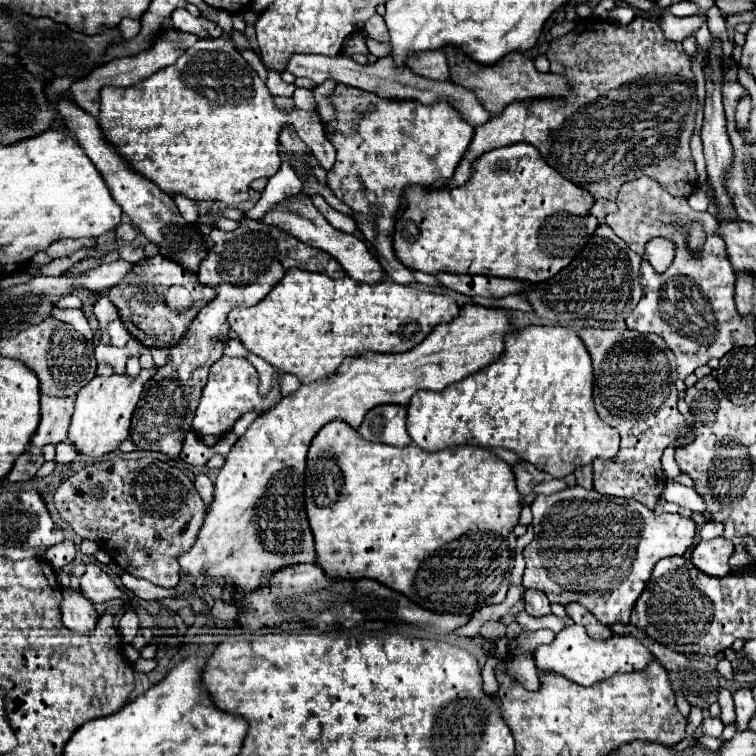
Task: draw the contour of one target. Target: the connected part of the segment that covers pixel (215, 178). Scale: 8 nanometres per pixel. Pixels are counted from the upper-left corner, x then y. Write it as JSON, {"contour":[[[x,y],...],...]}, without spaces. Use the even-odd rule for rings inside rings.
{"contour":[[[187,49],[179,61],[165,67],[151,77],[131,87],[103,87],[101,89],[101,111],[97,117],[103,127],[103,135],[113,143],[121,155],[131,163],[135,171],[157,183],[167,195],[183,193],[189,199],[223,201],[237,205],[247,201],[249,183],[259,177],[271,177],[281,167],[277,153],[279,133],[283,127],[295,127],[297,135],[309,145],[321,169],[331,171],[336,161],[336,150],[325,137],[325,129],[319,121],[317,111],[303,111],[293,107],[291,111],[275,105],[265,81],[249,67],[243,55],[233,51],[195,51]],[[207,89],[213,93],[207,97]]]}

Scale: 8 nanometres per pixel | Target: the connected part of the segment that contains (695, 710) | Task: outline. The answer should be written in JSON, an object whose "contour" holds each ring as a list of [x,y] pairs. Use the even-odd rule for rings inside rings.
{"contour":[[[692,706],[691,712],[688,717],[689,722],[686,727],[685,738],[688,738],[693,735],[694,731],[696,730],[697,727],[700,726],[703,719],[704,719],[703,710],[697,706]]]}

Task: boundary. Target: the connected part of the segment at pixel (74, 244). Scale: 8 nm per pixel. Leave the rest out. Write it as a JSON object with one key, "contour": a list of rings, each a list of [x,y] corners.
{"contour":[[[61,239],[57,243],[51,243],[51,247],[47,247],[47,255],[53,259],[65,257],[81,247],[93,247],[93,245],[95,245],[95,239]]]}

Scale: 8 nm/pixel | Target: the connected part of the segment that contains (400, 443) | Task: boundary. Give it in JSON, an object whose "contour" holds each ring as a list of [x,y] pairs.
{"contour":[[[377,405],[367,411],[359,433],[367,441],[379,441],[395,447],[405,447],[411,443],[407,433],[407,407],[405,405]]]}

